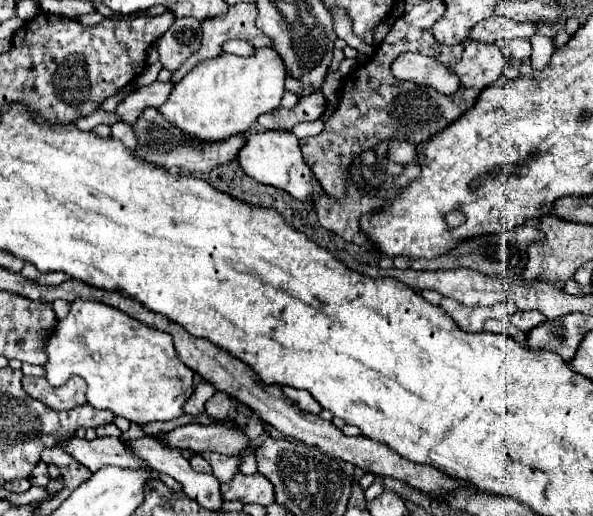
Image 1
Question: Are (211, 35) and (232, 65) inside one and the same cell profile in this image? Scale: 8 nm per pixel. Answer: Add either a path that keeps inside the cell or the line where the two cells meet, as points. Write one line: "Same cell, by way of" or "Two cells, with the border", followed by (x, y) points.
Two cells, with the border (173, 85), (180, 82), (202, 60), (213, 58), (223, 52)

